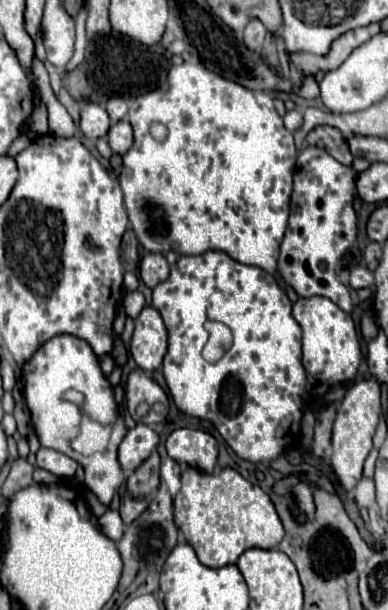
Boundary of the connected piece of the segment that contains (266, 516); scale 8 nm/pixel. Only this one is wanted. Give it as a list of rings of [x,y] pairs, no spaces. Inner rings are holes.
[[[187,467],[181,471],[181,483],[183,487],[173,499],[173,519],[203,565],[225,567],[251,547],[275,549],[281,543],[283,525],[271,499],[235,469],[225,467],[219,475],[209,475]]]

